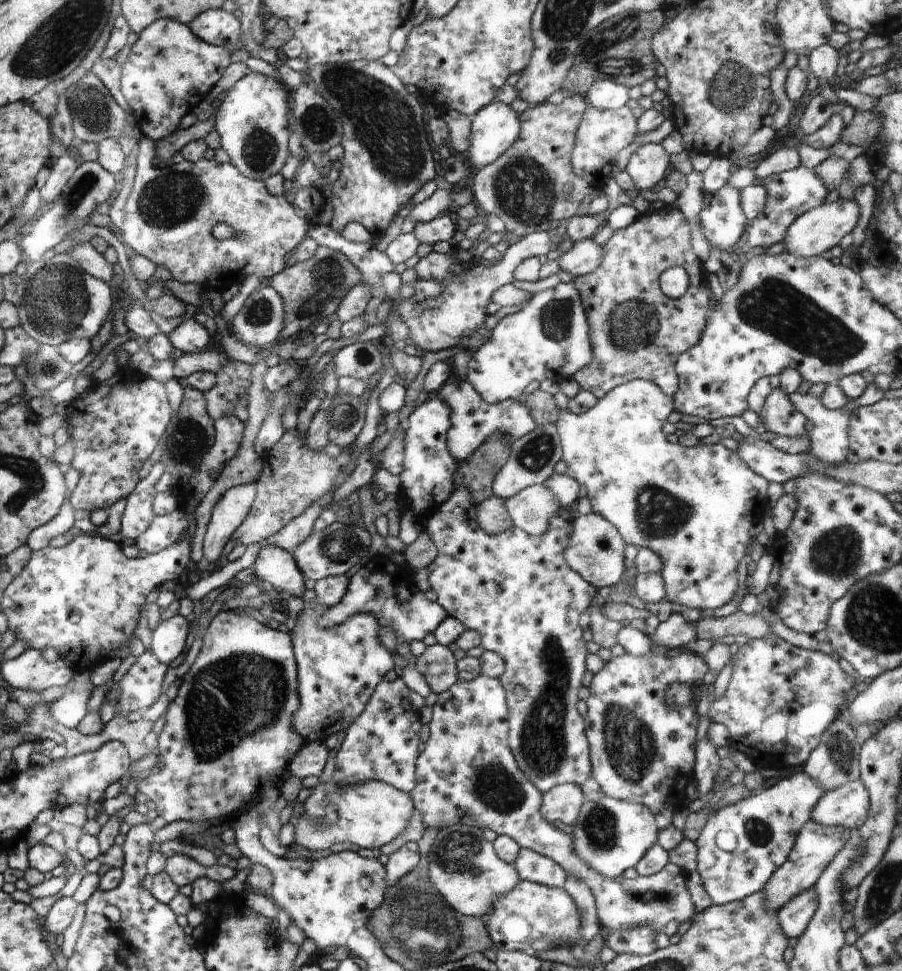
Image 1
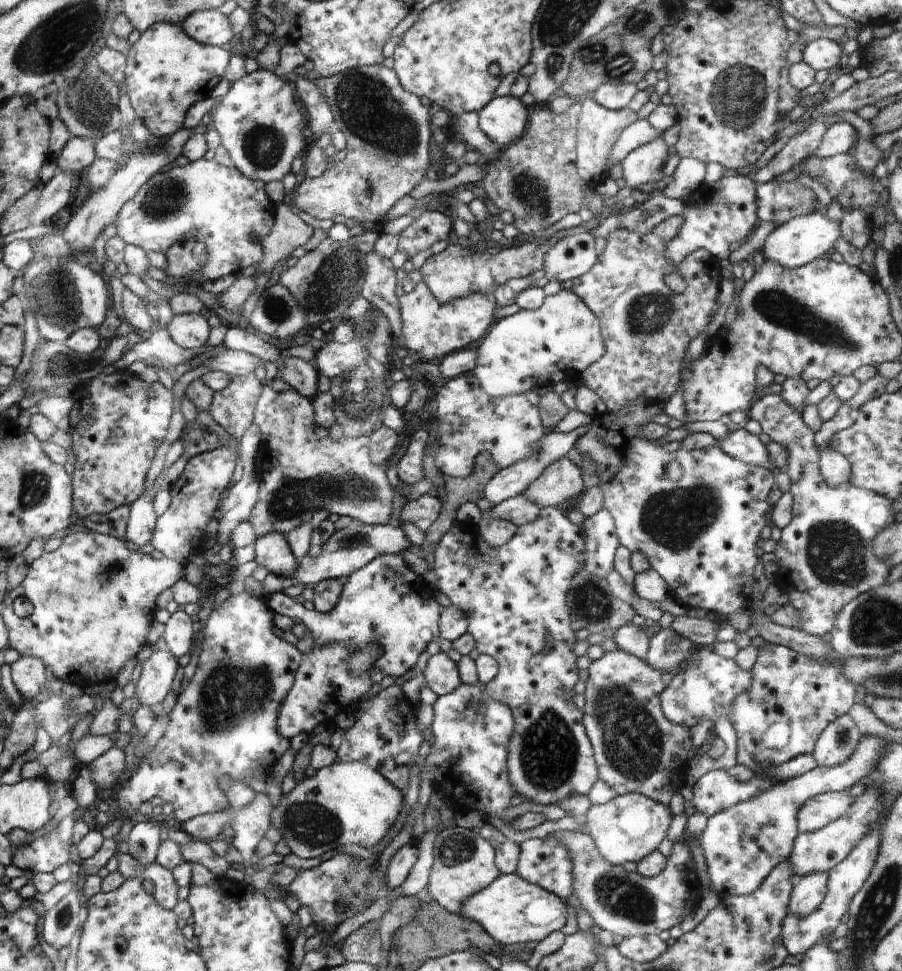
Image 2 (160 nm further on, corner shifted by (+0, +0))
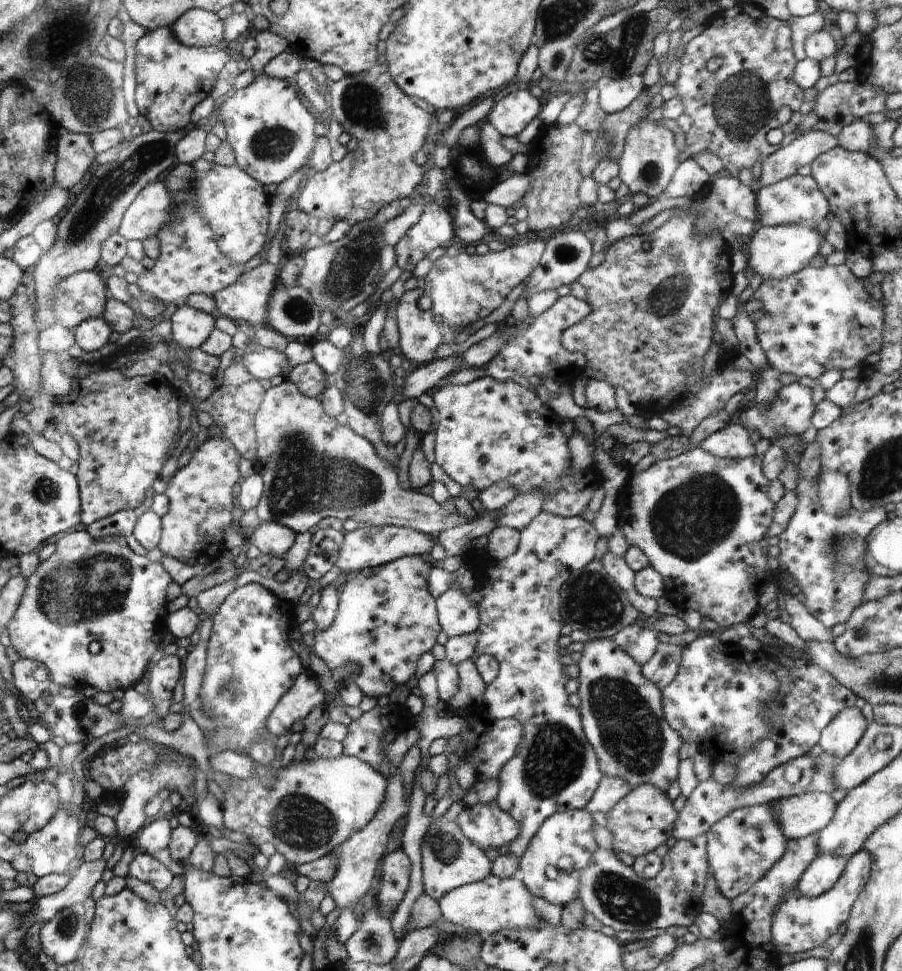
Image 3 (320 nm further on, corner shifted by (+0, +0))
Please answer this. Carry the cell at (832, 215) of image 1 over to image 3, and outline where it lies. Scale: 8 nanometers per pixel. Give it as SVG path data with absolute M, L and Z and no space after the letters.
M758 225L751 238L748 238L748 272L760 274L766 279L781 279L797 273L819 253L824 239L817 230L804 225L778 225L767 227Z

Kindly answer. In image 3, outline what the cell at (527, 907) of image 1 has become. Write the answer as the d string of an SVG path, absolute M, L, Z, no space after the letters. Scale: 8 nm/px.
M492 873L486 875L482 880L474 881L464 886L448 891L440 900L439 905L443 920L454 923L460 929L476 931L483 935L489 935L502 929L527 929L537 927L537 922L542 919L532 907L532 893L526 888L523 882L516 876L509 879L501 879Z

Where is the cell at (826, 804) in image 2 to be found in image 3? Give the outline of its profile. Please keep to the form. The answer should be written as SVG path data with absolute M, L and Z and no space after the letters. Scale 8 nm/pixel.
M807 792L793 797L779 798L771 805L775 806L775 820L778 823L780 832L787 840L792 840L820 832L832 820L837 802L829 794Z

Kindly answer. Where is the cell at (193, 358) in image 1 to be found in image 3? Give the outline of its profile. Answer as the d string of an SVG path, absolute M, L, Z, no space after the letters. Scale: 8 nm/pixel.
M267 348L260 352L243 354L240 362L244 364L244 368L248 370L252 379L258 381L264 380L264 378L271 381L276 376L287 378L290 370L294 369L293 366L290 366L288 358L284 356L284 352Z

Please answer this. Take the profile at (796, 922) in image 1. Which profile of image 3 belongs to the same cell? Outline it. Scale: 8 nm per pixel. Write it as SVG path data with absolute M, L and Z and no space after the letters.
M819 854L800 877L796 889L810 898L830 890L845 872L848 861L848 857L839 854Z

